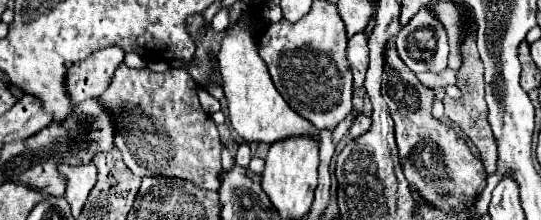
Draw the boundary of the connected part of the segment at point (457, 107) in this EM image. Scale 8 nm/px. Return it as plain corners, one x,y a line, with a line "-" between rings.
470,29
468,41
464,41
464,53
468,53
468,57
464,57
464,65
460,67
460,73
458,73
458,87
462,91
462,99
444,103
444,113
452,123
456,123
470,137
470,141
480,151
480,159
484,163
486,173
492,175
496,171
496,163
498,163
498,145
496,145
496,139
494,139
490,123
488,123
488,107
484,101
484,65
480,61
474,41
476,41
476,35
474,35
474,29

